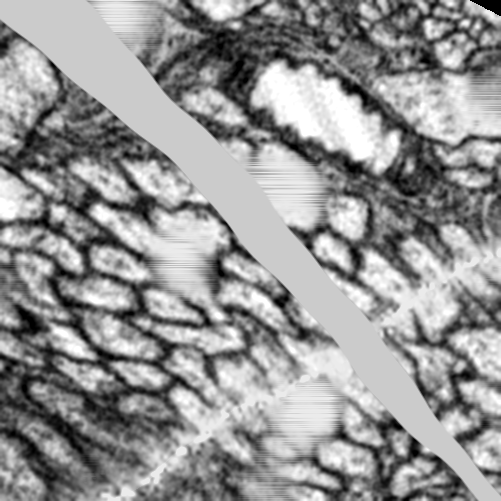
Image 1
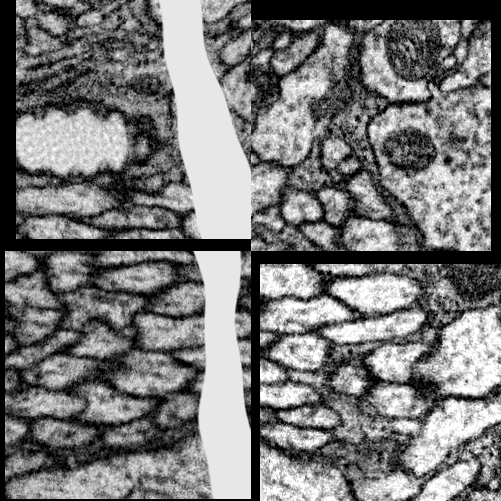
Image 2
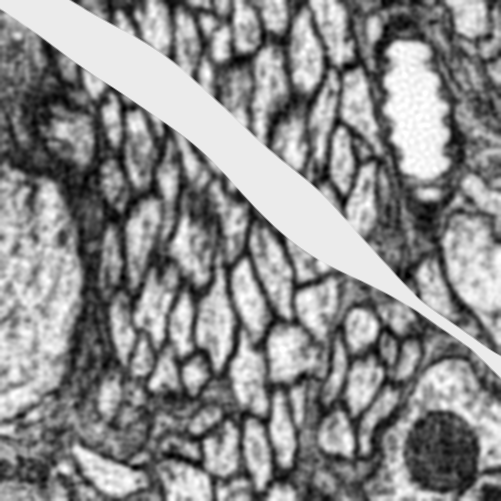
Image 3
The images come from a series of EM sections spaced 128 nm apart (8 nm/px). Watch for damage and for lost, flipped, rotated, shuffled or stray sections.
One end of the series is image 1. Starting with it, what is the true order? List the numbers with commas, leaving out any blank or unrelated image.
1, 3, 2

